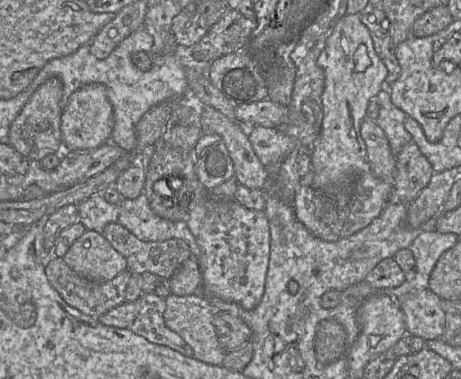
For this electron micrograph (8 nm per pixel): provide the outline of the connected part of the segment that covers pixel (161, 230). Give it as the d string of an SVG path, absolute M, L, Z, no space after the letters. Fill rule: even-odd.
M144 191L135 199L122 199L119 203L120 212L118 222L128 229L139 240L144 242L166 241L169 239L182 239L190 247L192 256L198 259L200 248L194 235L191 233L185 220L171 221L157 216L150 207L149 201Z

